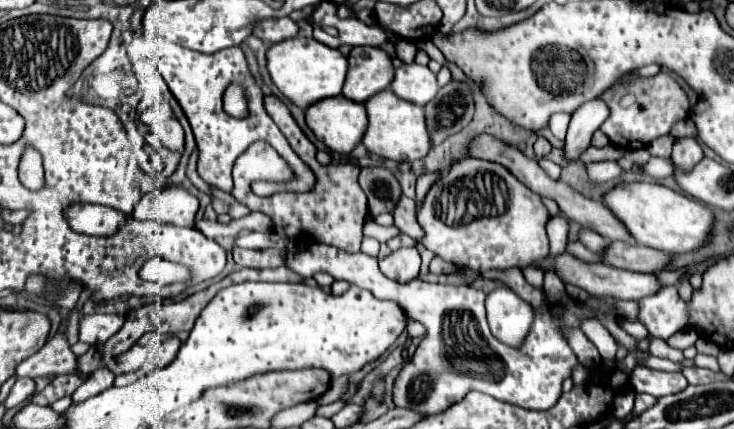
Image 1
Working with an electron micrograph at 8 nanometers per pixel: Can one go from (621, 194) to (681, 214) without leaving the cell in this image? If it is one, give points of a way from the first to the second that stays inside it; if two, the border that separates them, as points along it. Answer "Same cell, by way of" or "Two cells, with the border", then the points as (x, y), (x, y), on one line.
Same cell, by way of (650, 211)

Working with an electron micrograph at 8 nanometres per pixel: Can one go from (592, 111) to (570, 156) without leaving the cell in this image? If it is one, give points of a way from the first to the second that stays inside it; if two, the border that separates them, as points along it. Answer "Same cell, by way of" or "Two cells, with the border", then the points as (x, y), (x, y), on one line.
Same cell, by way of (575, 143)

